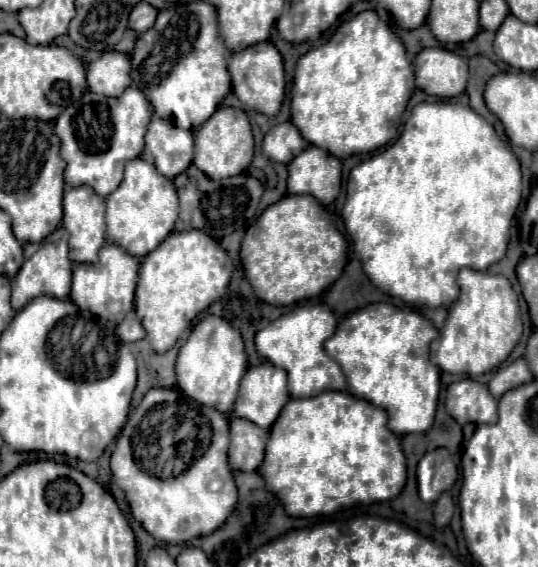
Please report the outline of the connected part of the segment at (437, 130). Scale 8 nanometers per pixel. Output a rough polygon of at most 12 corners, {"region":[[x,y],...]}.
{"region":[[420,102],[350,172],[370,282],[458,298],[504,258],[512,148],[470,106]]}

